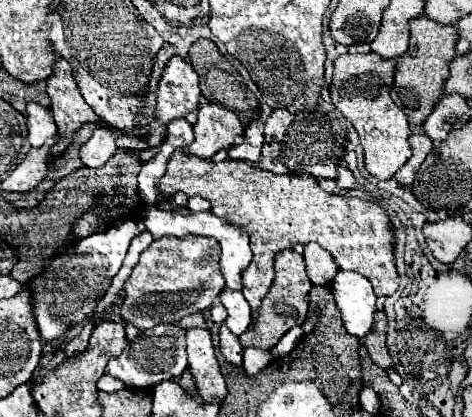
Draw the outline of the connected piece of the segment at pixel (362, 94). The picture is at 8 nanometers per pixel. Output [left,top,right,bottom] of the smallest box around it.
[328,53,412,179]

